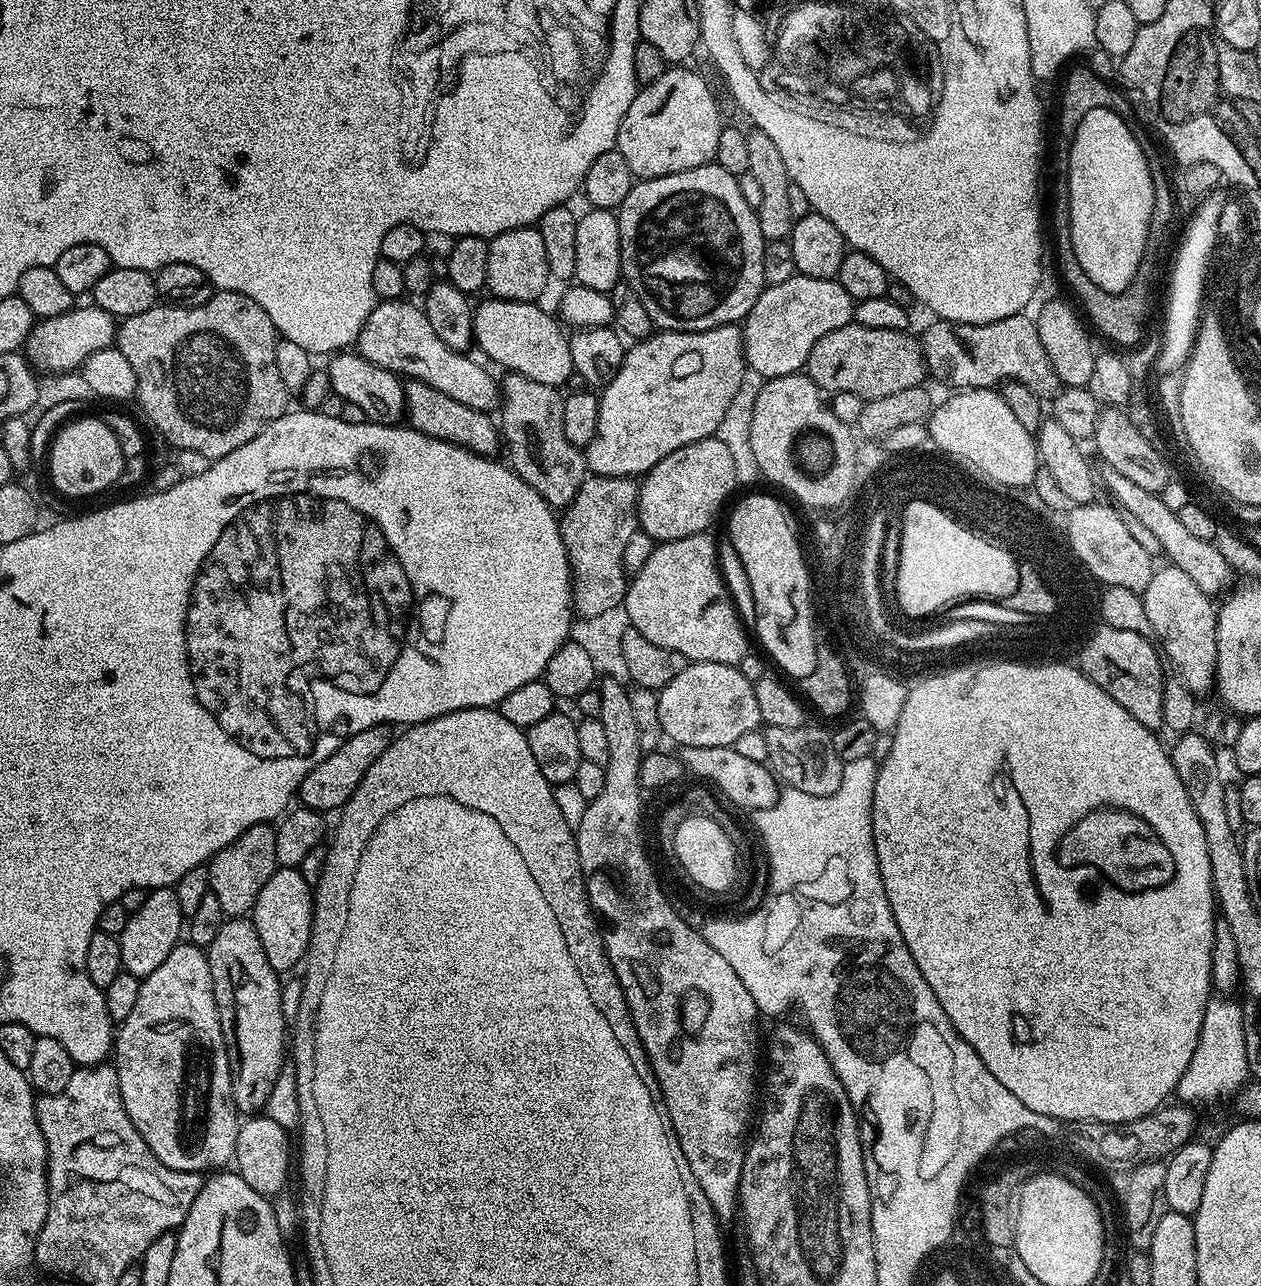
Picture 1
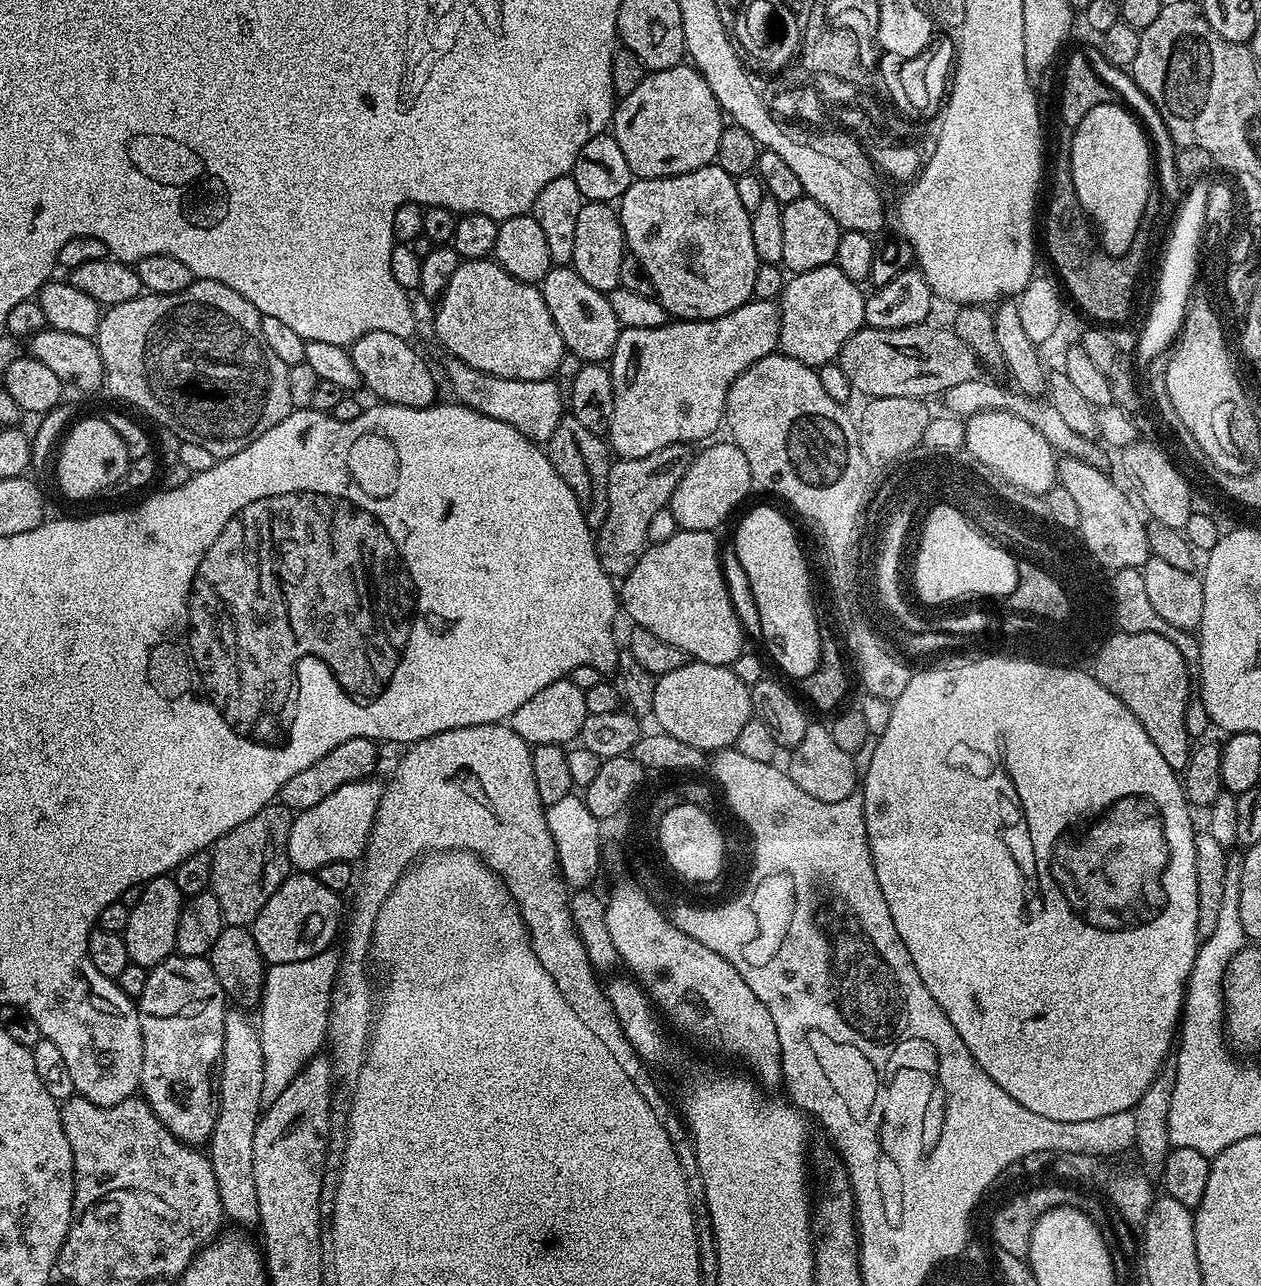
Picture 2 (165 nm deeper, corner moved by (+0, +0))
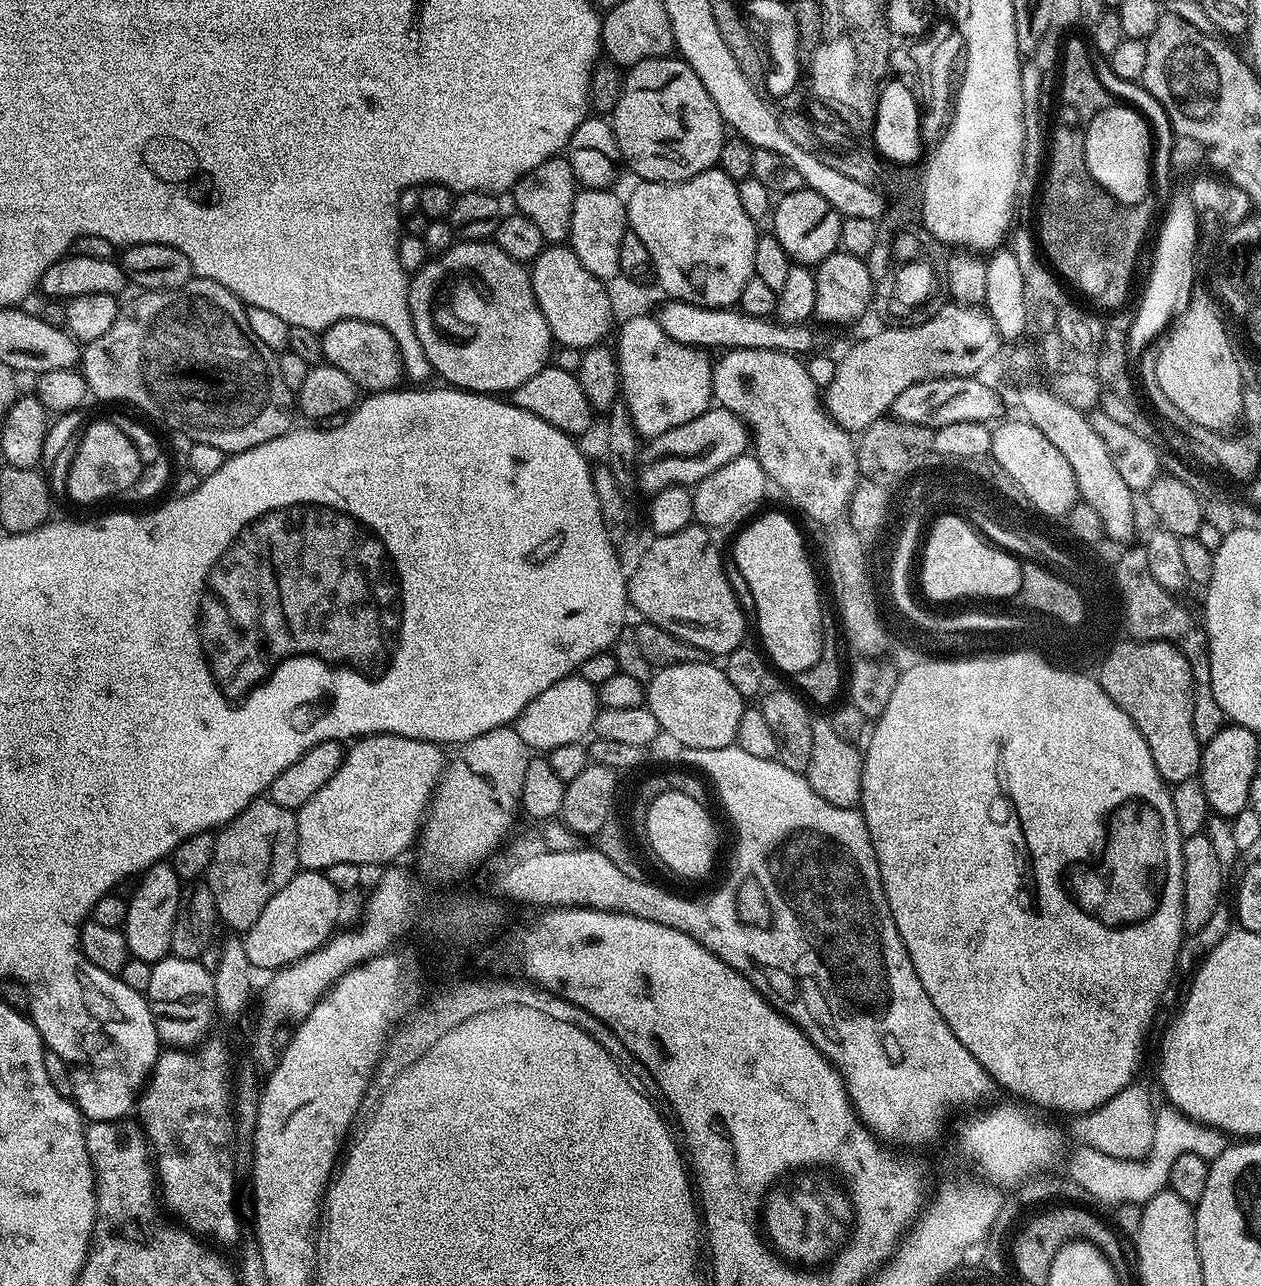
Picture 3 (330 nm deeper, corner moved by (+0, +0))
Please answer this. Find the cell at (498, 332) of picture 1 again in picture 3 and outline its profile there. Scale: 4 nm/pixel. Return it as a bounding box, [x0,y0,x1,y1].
[408,242,554,394]

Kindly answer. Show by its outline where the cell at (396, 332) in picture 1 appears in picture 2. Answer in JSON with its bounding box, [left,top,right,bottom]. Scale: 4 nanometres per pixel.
[448,358,566,442]

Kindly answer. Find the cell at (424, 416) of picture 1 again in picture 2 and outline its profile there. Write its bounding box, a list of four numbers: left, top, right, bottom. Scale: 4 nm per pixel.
[350,330,437,408]

